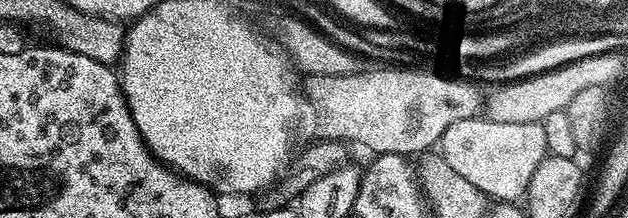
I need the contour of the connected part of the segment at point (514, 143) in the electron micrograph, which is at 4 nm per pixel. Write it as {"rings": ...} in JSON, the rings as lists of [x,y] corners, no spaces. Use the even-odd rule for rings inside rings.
{"rings":[[[474,118],[447,126],[447,130],[441,135],[439,154],[447,162],[447,166],[451,166],[451,170],[456,170],[463,178],[467,178],[471,186],[479,186],[485,196],[494,201],[517,202],[528,193],[529,183],[539,162],[546,158],[547,134],[543,132],[543,123],[502,123],[488,118]]]}

